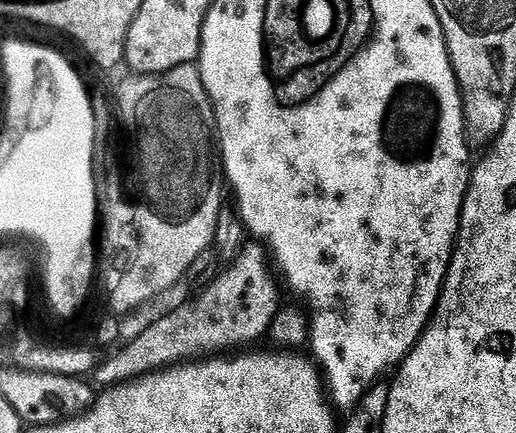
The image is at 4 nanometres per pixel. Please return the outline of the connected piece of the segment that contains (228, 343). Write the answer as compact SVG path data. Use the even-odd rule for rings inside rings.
M259 243L242 247L235 260L225 267L228 269L221 271L197 300L174 309L169 316L158 317L109 360L101 359L94 373L95 383L100 386L125 384L127 380L195 361L205 354L224 354L255 345L252 343L263 336L265 339L271 333L276 312L282 307L280 288L272 277L271 267L269 253Z

